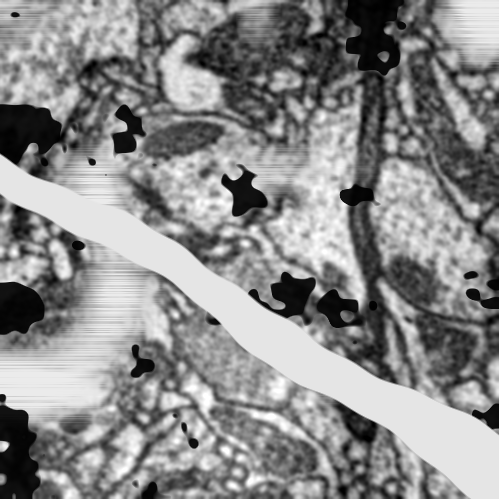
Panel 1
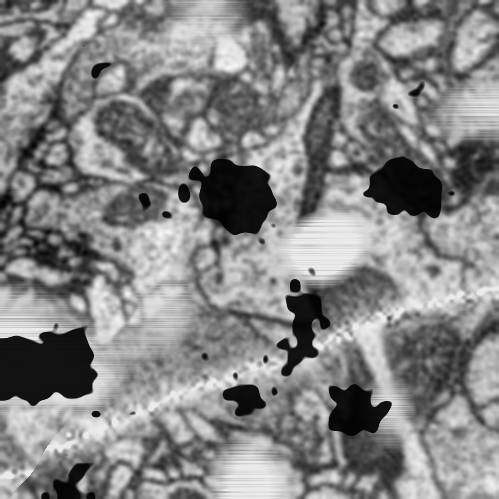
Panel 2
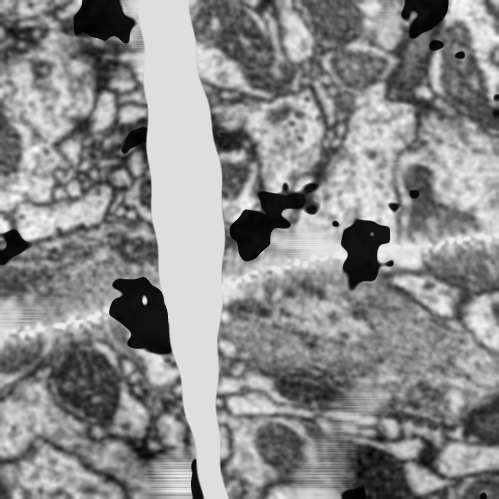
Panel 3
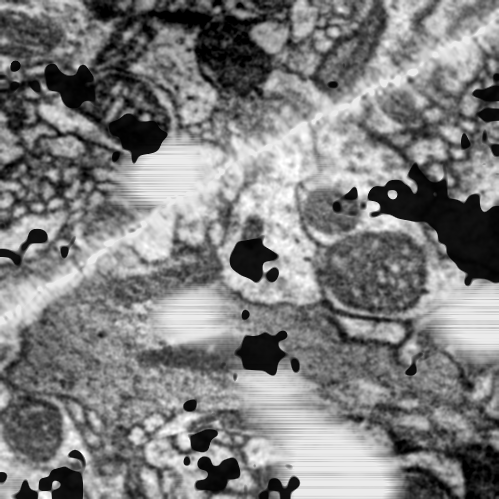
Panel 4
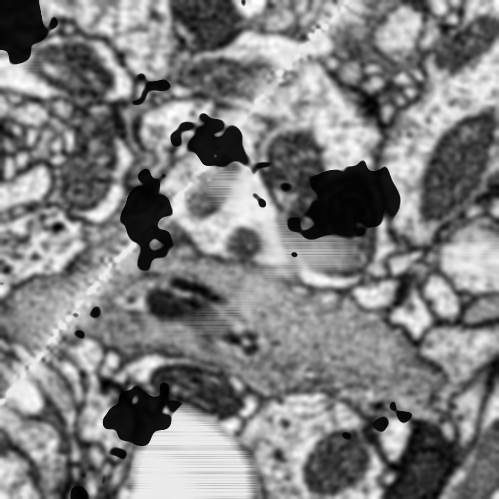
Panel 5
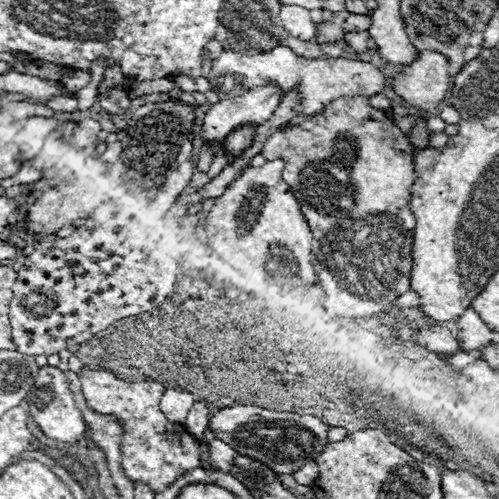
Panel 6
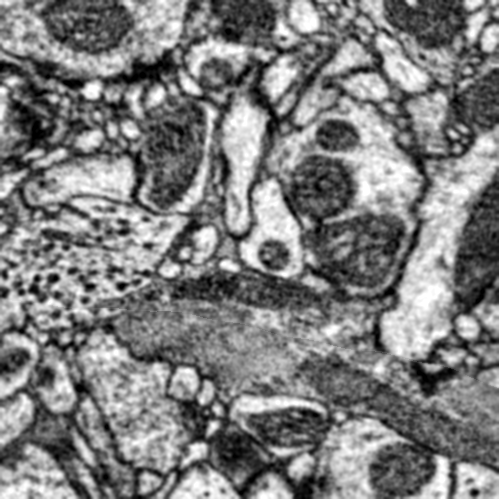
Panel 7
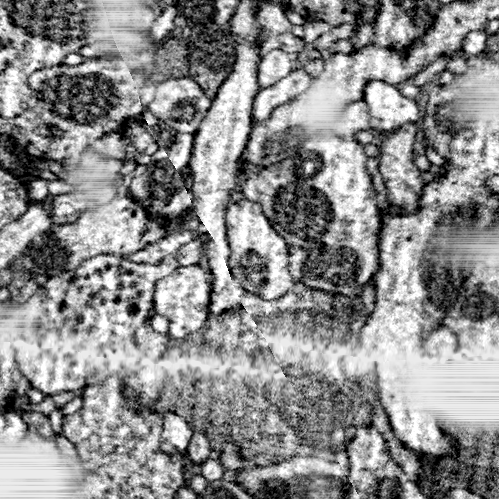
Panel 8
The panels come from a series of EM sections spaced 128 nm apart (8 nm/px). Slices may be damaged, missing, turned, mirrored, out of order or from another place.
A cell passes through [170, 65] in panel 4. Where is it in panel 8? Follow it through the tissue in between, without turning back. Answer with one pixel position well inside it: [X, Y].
[88, 100]

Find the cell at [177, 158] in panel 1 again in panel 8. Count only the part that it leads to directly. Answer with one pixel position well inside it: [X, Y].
[292, 87]

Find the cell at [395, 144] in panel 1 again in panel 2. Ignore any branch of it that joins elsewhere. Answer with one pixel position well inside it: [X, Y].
[337, 161]

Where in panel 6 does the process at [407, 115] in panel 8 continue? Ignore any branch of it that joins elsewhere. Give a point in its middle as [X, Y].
[388, 26]

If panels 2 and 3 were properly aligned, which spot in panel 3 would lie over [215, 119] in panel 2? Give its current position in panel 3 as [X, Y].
[317, 38]

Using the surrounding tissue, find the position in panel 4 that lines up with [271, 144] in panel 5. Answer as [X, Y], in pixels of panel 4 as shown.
[303, 185]

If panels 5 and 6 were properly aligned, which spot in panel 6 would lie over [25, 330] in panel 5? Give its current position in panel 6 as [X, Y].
[98, 364]

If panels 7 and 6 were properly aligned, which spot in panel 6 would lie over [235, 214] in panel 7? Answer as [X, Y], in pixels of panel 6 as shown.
[229, 194]

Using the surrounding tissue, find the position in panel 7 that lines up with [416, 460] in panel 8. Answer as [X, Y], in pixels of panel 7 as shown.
[439, 431]

